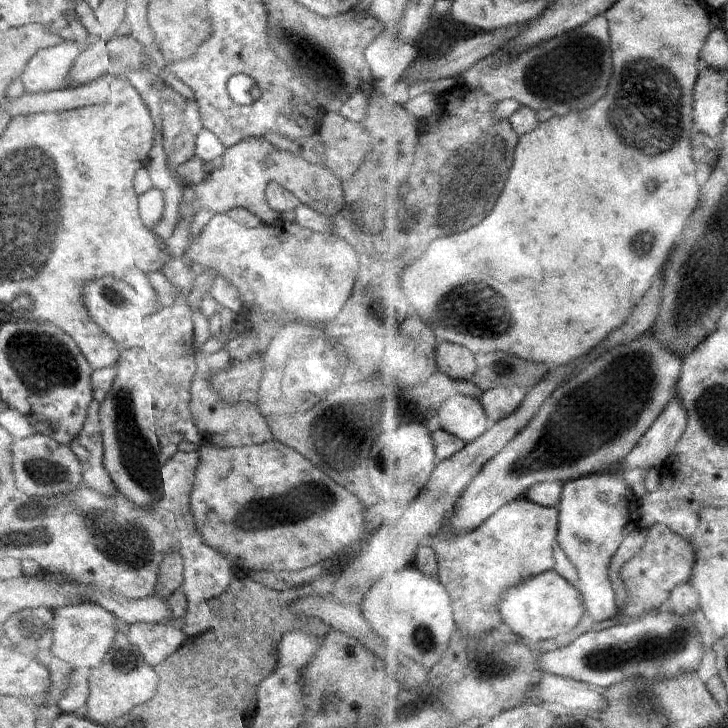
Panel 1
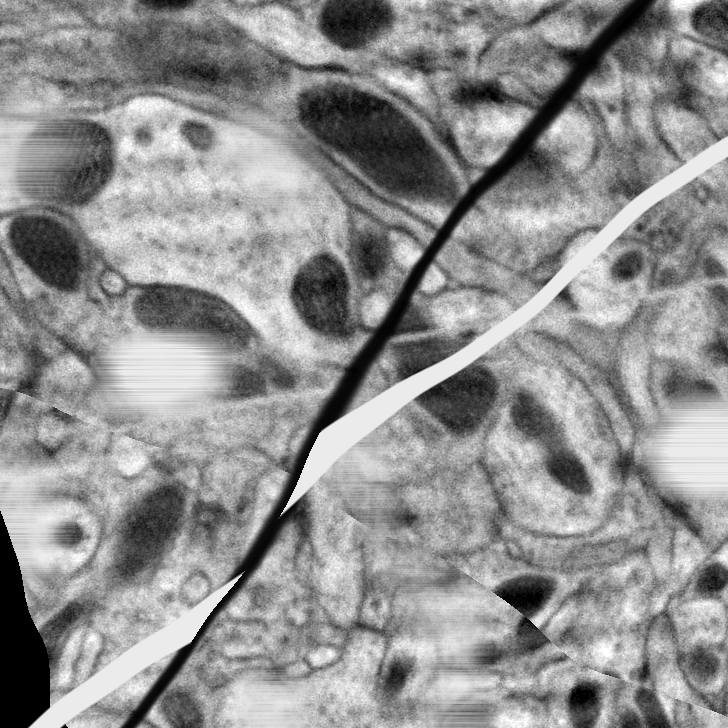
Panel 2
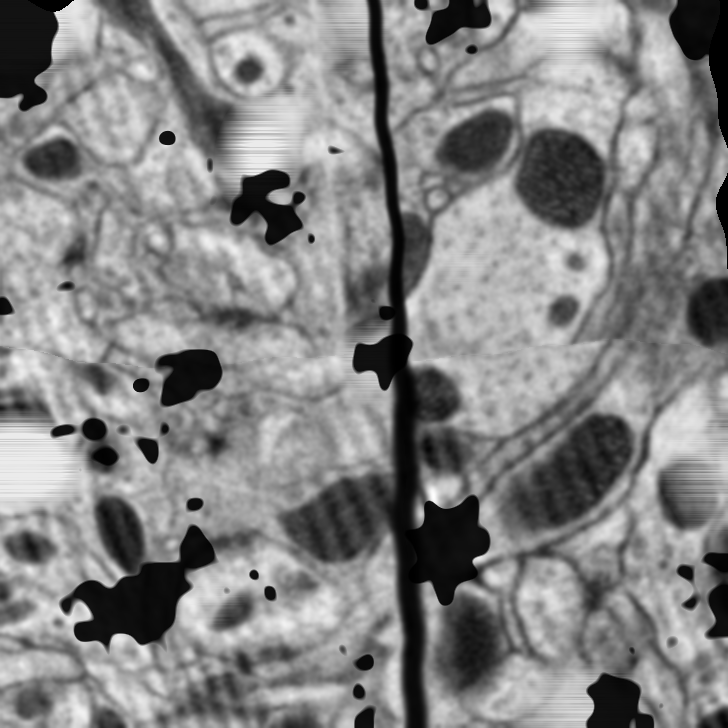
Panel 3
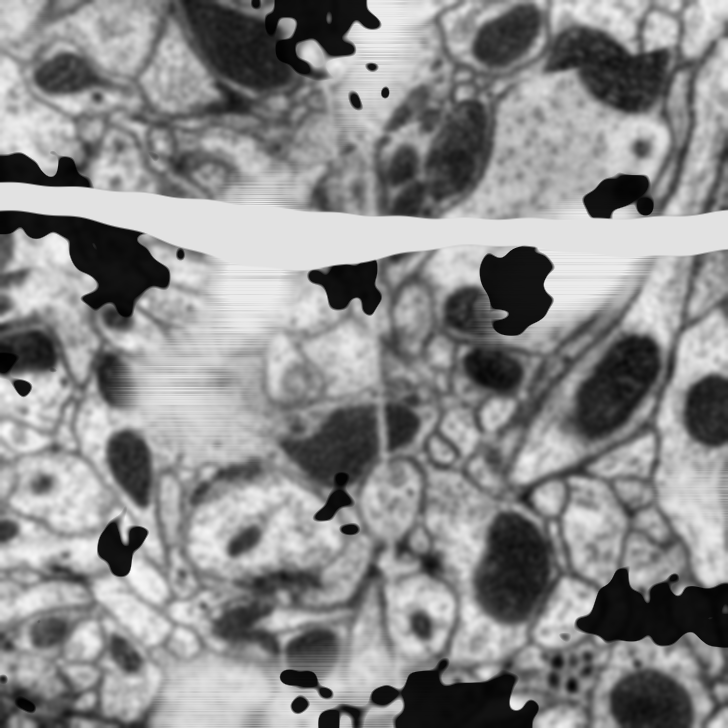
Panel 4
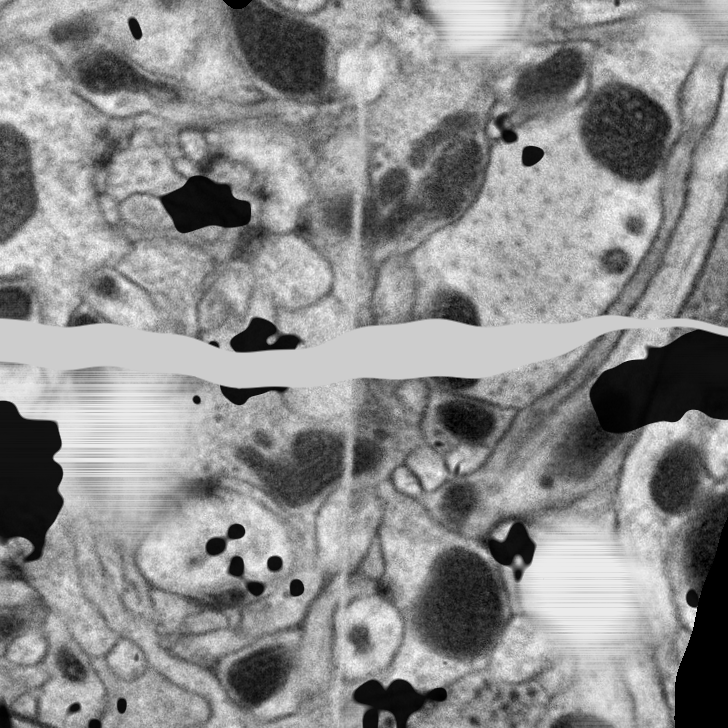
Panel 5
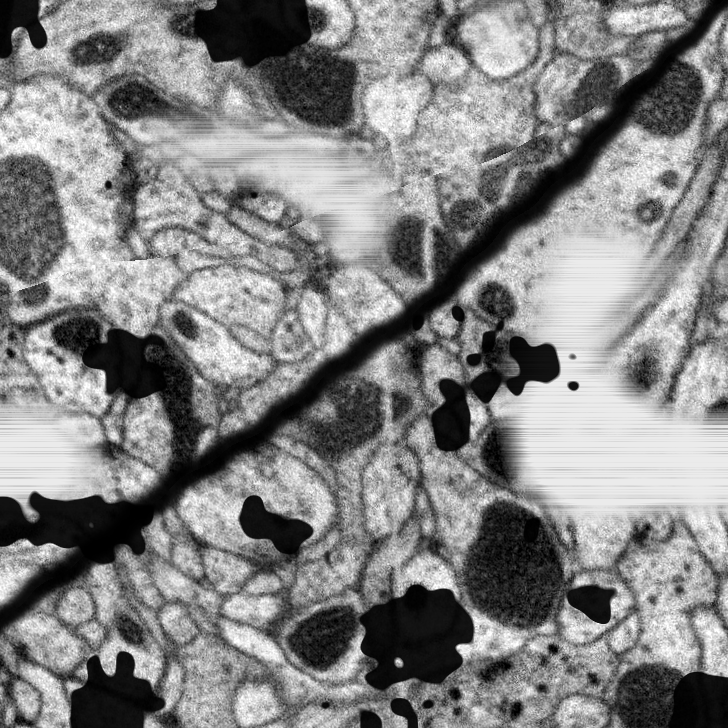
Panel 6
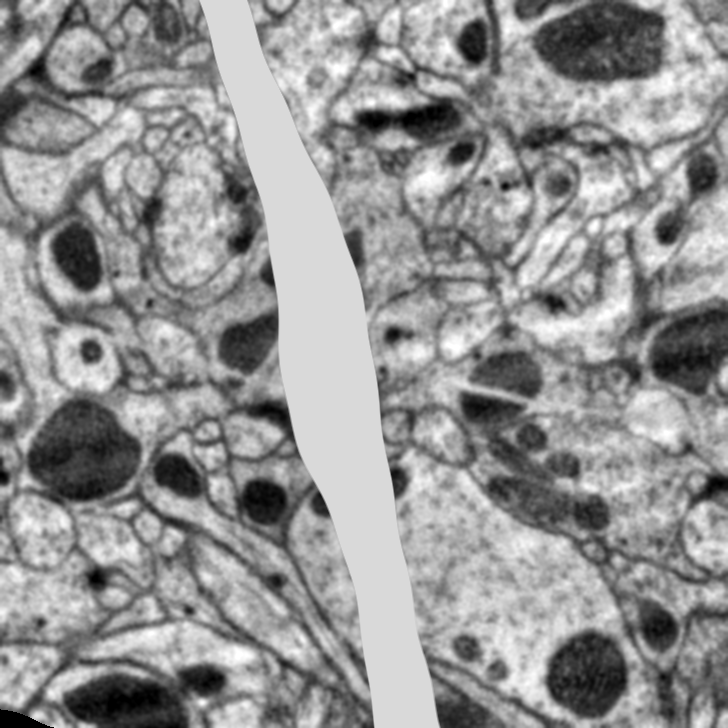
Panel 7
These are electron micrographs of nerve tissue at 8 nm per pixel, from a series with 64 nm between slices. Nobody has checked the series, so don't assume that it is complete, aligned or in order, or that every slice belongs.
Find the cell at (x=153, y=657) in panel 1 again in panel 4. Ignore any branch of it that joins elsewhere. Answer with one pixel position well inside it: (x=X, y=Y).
(x=140, y=619)

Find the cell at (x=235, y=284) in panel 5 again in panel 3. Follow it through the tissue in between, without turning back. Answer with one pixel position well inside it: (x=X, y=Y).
(x=228, y=384)

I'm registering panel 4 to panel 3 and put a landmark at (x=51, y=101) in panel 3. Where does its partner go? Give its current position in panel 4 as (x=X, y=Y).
(x=54, y=14)

